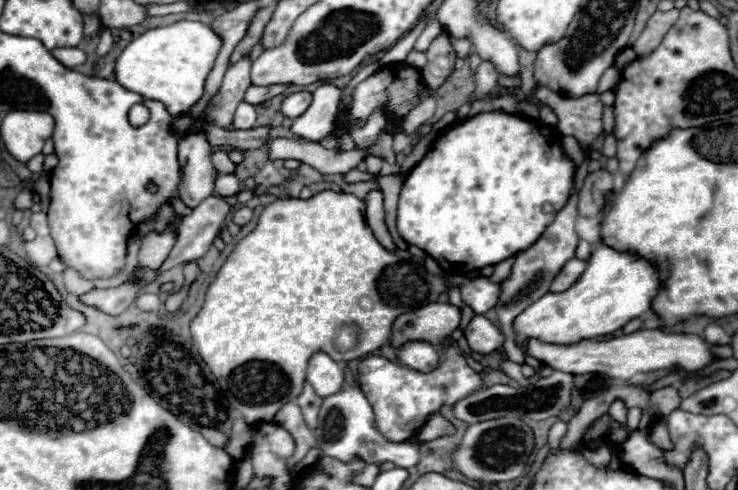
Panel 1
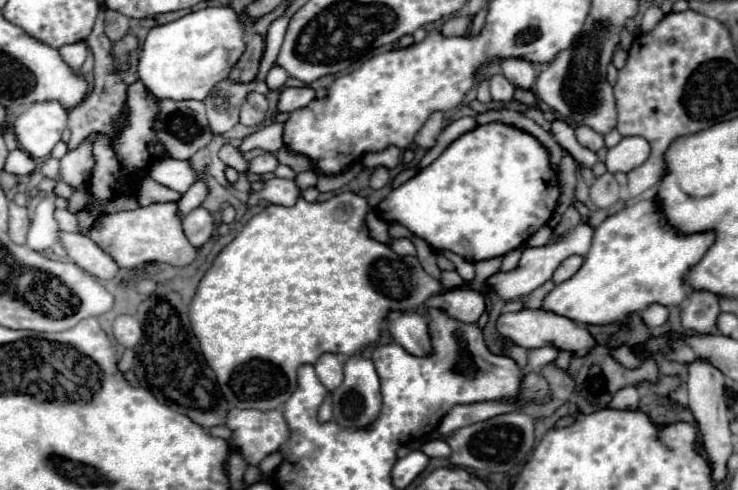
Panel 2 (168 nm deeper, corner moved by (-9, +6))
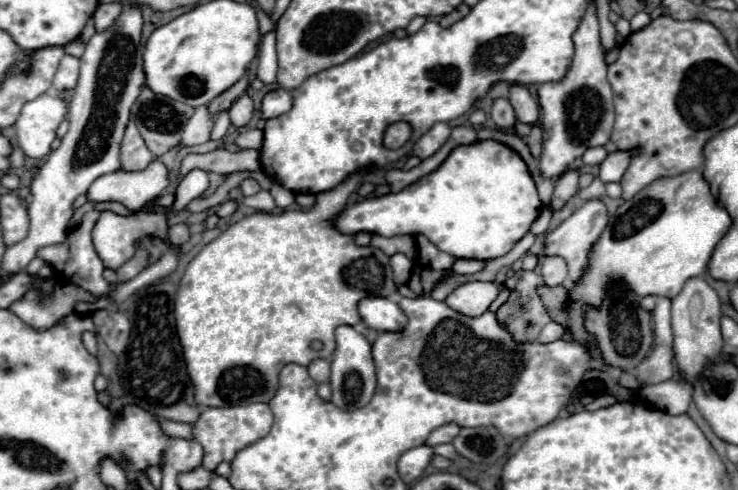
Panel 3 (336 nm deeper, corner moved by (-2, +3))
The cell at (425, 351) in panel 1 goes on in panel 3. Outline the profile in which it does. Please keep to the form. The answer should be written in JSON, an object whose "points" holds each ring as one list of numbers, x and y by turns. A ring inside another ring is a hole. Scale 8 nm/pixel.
{"points":[[367,297,359,301,359,315,363,323,375,331,401,331,407,327,407,315,393,299]]}

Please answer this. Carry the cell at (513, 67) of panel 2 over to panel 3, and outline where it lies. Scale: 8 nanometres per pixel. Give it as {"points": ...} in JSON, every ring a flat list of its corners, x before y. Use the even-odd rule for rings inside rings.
{"points":[[513,83,509,87,509,103,513,105,515,115,517,115,519,121,531,123,531,125,537,123,537,119,539,119,539,105,531,97,531,93,527,91,527,87]]}

